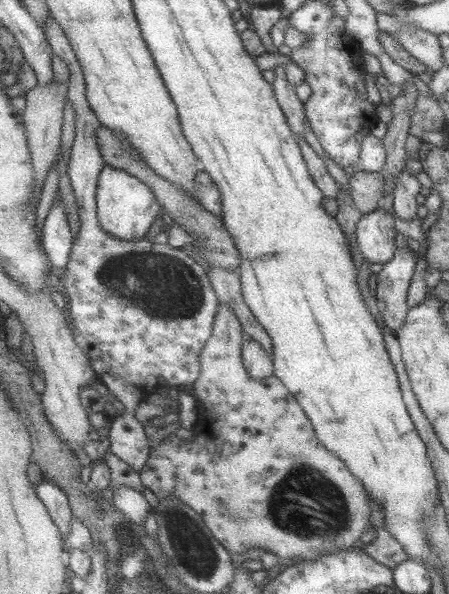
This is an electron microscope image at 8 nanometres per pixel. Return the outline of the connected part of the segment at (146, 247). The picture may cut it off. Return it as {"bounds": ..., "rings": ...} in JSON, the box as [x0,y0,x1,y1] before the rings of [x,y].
{"bounds":[45,19,221,473],"rings":[[[52,19],[45,25],[55,55],[65,59],[69,65],[71,76],[68,97],[75,110],[76,136],[70,152],[68,174],[71,187],[75,193],[78,207],[79,232],[72,248],[72,257],[67,266],[57,276],[62,293],[65,296],[70,311],[71,321],[75,327],[75,340],[91,358],[92,369],[96,370],[100,381],[107,385],[110,396],[115,396],[126,411],[125,417],[120,417],[113,424],[113,432],[109,435],[107,444],[112,453],[135,471],[140,473],[151,457],[150,439],[144,435],[144,425],[136,420],[134,411],[138,409],[140,401],[145,401],[149,394],[156,393],[161,387],[161,378],[167,379],[172,386],[180,389],[192,387],[201,374],[201,355],[208,340],[211,339],[217,315],[220,313],[221,303],[216,290],[212,287],[209,271],[194,257],[186,255],[172,245],[153,243],[152,239],[136,241],[121,240],[108,233],[100,223],[97,213],[97,189],[99,177],[106,165],[106,161],[97,142],[97,129],[102,125],[94,110],[90,108],[85,84],[85,73],[72,48],[66,32],[62,26]]]}

